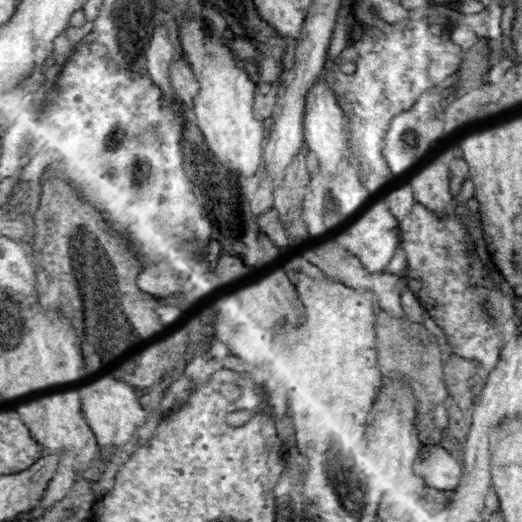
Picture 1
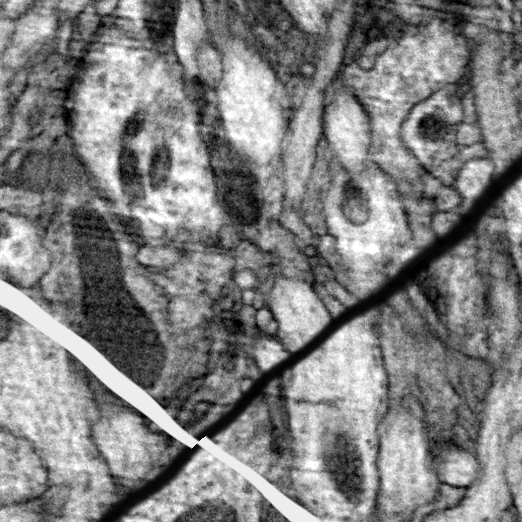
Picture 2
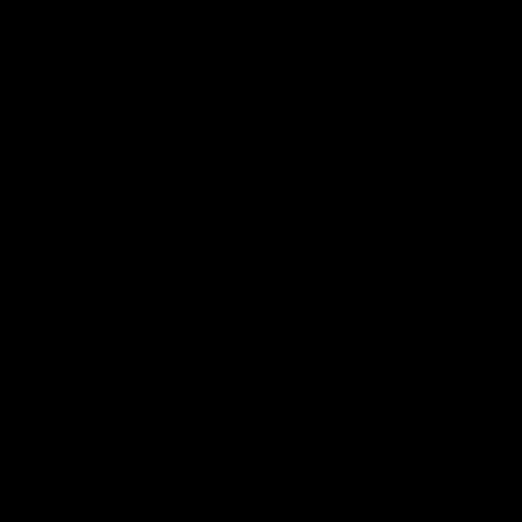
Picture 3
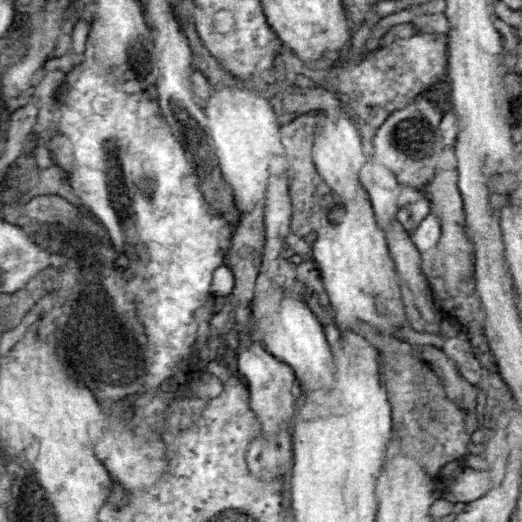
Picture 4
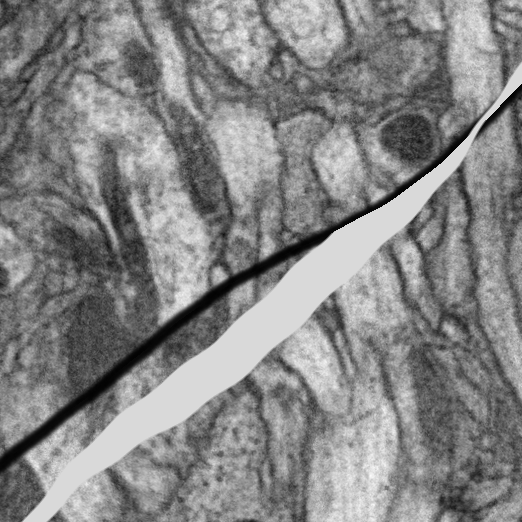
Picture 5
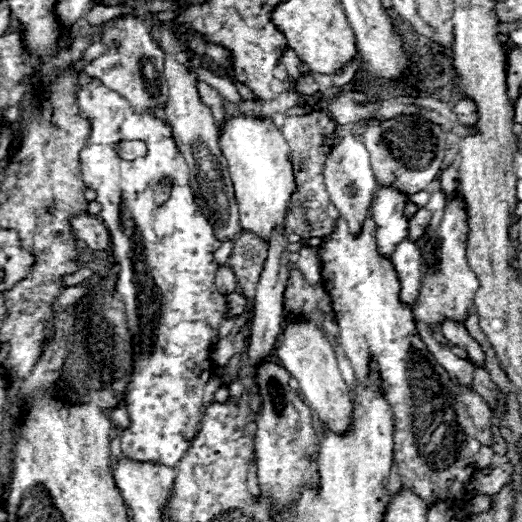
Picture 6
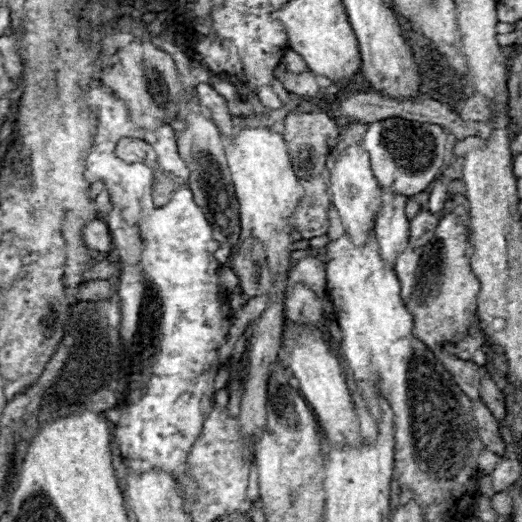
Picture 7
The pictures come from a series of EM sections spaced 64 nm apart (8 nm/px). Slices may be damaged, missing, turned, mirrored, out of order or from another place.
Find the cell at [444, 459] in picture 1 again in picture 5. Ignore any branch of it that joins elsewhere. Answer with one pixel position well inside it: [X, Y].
[484, 492]

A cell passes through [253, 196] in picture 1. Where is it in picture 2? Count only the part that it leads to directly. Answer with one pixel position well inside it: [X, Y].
[272, 199]

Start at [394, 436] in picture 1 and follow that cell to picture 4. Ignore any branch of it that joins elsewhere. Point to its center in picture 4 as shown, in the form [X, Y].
[404, 494]

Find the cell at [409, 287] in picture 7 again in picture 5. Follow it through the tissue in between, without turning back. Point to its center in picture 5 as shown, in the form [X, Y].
[414, 265]

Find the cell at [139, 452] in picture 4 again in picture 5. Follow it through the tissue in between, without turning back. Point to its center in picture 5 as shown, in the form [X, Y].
[148, 483]

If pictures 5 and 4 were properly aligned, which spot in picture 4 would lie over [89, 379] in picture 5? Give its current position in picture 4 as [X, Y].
[84, 371]

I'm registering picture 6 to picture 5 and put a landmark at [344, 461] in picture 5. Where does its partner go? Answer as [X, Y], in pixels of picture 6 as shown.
[333, 451]

